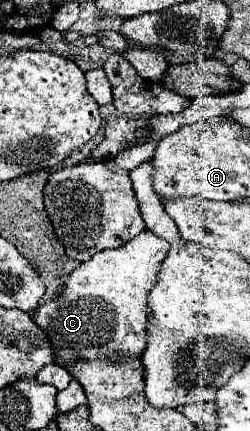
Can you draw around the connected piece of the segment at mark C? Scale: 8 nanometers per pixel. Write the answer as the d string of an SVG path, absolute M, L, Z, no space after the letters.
M143 230L117 250L97 252L97 256L81 262L65 278L61 292L31 314L31 320L45 332L49 344L55 348L57 364L73 366L79 360L115 360L113 356L143 354L151 320L147 296L157 284L157 274L169 248L171 244L167 240Z

